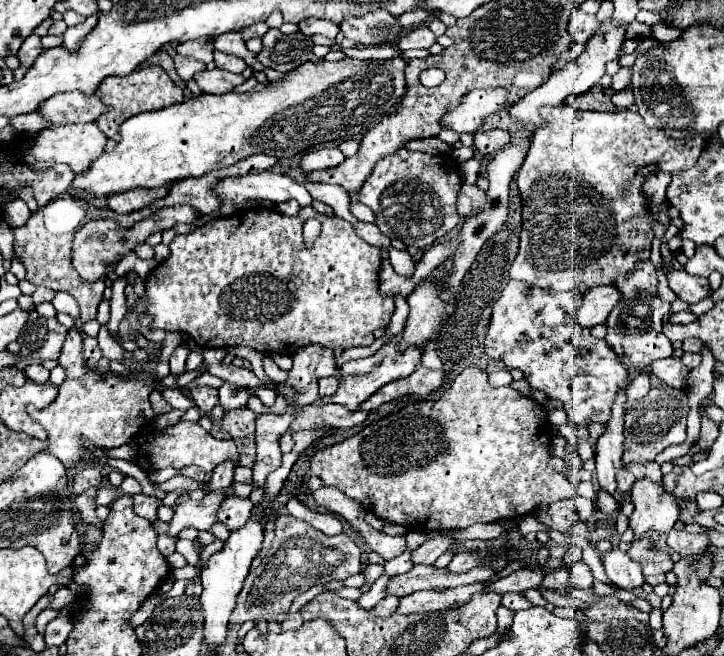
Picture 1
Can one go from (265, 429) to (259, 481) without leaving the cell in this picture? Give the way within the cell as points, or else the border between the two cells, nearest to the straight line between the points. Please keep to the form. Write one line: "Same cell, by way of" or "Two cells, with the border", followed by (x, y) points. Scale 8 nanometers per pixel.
Same cell, by way of (271, 449), (274, 462), (260, 477)

